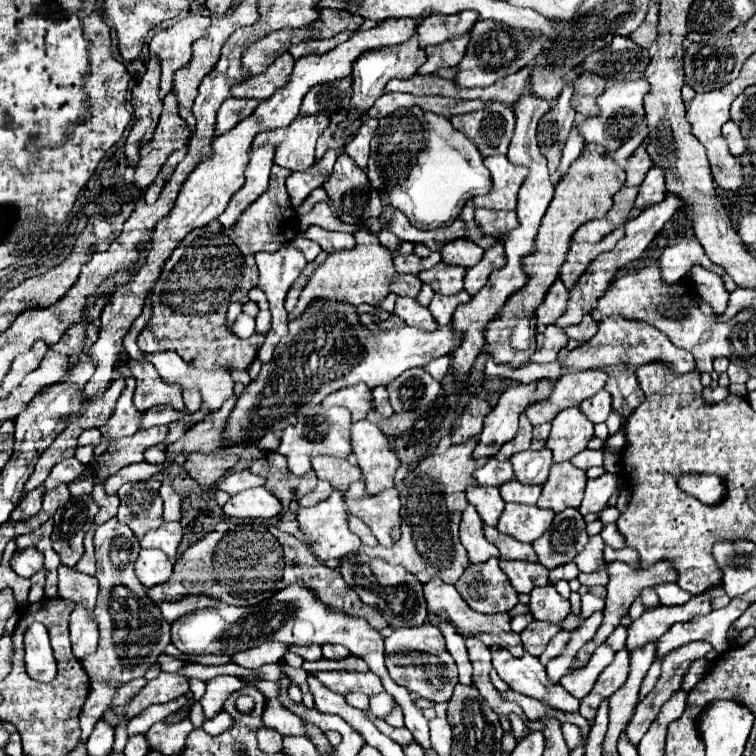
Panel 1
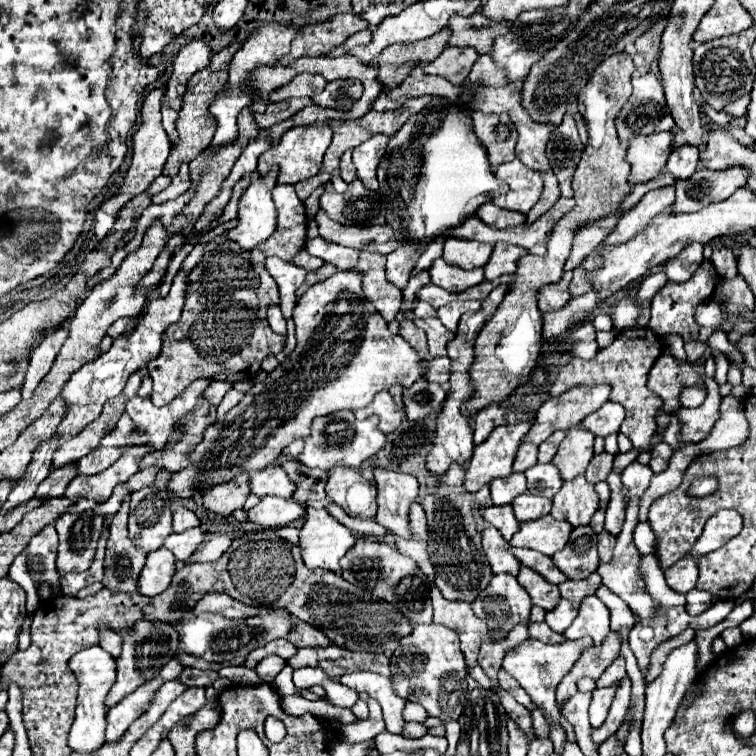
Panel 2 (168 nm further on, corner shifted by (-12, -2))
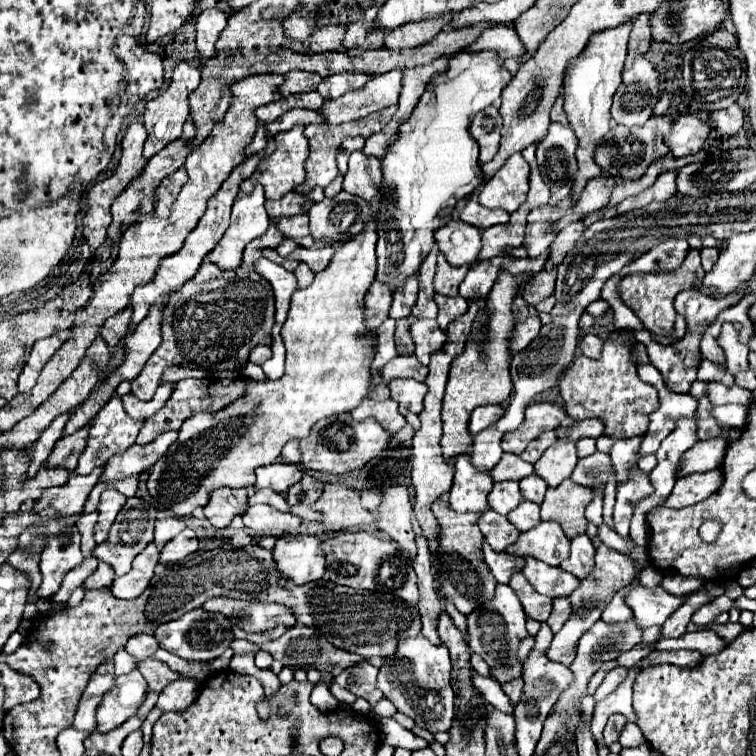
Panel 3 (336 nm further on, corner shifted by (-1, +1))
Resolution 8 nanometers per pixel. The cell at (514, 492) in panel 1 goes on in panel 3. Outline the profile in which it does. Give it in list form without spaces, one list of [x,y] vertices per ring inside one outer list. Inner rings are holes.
[[[521,501],[517,509],[513,509],[507,519],[519,529],[519,531],[525,531],[525,529],[533,529],[533,525],[539,525],[541,523],[541,517],[539,517],[539,505],[531,503],[531,501]]]

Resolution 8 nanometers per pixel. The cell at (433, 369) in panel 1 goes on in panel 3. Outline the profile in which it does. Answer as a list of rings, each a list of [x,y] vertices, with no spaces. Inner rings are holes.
[[[415,355],[395,357],[393,361],[389,361],[389,365],[385,365],[381,369],[381,379],[383,379],[383,383],[389,383],[395,377],[407,377],[407,379],[415,379],[415,381],[425,381],[427,367],[423,367],[417,361]]]

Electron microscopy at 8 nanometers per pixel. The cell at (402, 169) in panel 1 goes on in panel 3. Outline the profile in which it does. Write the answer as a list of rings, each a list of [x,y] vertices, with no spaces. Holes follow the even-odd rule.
[[[477,51],[477,53],[457,53],[449,59],[448,69],[443,74],[436,74],[429,91],[421,97],[419,105],[411,113],[411,117],[399,127],[399,141],[389,149],[389,153],[381,159],[383,165],[383,185],[379,189],[379,197],[375,199],[379,209],[377,229],[377,281],[389,285],[393,291],[399,289],[407,277],[419,273],[421,263],[429,255],[435,245],[433,233],[451,221],[451,211],[455,209],[457,189],[469,185],[473,179],[481,175],[479,169],[479,145],[469,133],[471,119],[481,109],[489,107],[499,99],[501,89],[511,81],[511,73],[505,69],[503,59],[493,51]]]

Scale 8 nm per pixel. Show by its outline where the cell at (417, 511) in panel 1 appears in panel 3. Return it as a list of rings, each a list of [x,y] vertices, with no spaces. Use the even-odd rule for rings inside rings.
[[[439,499],[433,505],[433,513],[441,525],[441,535],[439,535],[439,559],[441,559],[441,573],[437,577],[441,585],[441,593],[449,599],[455,601],[455,607],[463,613],[469,615],[477,607],[487,605],[493,599],[497,581],[489,573],[489,567],[483,561],[483,535],[477,527],[477,521],[481,515],[477,513],[457,513],[453,511],[445,499]]]

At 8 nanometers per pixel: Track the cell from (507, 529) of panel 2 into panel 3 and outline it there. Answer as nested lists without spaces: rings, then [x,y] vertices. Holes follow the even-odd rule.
[[[487,511],[481,515],[479,529],[485,541],[491,545],[491,549],[497,553],[505,553],[507,547],[513,545],[513,541],[517,541],[517,529],[507,521],[507,517],[495,511]]]

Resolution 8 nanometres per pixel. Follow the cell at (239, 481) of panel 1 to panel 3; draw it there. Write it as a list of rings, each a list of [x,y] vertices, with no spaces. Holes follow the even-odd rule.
[[[271,463],[265,467],[259,467],[257,471],[257,483],[255,489],[273,489],[275,493],[285,493],[291,485],[303,479],[305,469],[299,465],[287,465],[287,463]]]

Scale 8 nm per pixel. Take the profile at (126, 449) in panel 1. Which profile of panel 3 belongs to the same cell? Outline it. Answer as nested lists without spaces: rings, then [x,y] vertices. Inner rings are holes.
[[[97,467],[91,475],[73,475],[67,485],[61,487],[49,487],[41,495],[41,499],[35,503],[33,511],[41,519],[57,519],[67,515],[79,515],[83,513],[83,505],[95,487],[103,467]]]

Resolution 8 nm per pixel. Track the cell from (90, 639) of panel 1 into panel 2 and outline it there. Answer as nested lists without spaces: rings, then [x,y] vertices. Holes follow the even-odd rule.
[[[90,646],[86,650],[80,650],[78,654],[74,654],[68,662],[70,670],[74,672],[74,676],[78,678],[80,690],[78,690],[78,708],[76,708],[76,720],[72,724],[70,736],[68,736],[68,744],[72,750],[78,752],[94,752],[96,748],[100,748],[106,740],[104,740],[104,730],[106,730],[106,708],[104,708],[104,698],[110,690],[110,686],[116,680],[116,664],[114,658],[102,648],[102,646]]]

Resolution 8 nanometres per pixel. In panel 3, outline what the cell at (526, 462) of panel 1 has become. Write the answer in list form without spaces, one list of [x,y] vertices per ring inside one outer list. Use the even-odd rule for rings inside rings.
[[[535,473],[521,481],[521,495],[527,501],[533,501],[533,503],[541,505],[543,497],[545,497],[545,491],[547,491],[547,483],[539,475],[535,475]]]

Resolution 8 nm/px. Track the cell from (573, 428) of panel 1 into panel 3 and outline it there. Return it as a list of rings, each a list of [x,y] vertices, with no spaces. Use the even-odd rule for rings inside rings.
[[[557,441],[553,443],[543,457],[533,465],[535,473],[545,479],[549,487],[557,487],[567,477],[571,477],[577,465],[577,453],[573,441]]]

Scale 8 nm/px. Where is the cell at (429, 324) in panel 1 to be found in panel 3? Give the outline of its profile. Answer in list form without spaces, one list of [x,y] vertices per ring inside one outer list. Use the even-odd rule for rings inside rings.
[[[417,319],[411,325],[411,335],[415,341],[415,355],[425,367],[429,365],[431,353],[441,349],[447,341],[447,335],[439,329],[435,319]]]

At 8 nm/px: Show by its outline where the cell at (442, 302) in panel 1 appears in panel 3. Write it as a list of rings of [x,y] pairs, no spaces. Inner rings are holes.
[[[435,295],[435,301],[439,305],[439,315],[437,315],[437,323],[441,325],[441,329],[445,331],[447,325],[451,321],[455,321],[457,317],[461,317],[467,307],[469,307],[469,301],[463,299],[461,295],[457,297],[445,297],[445,295]]]

